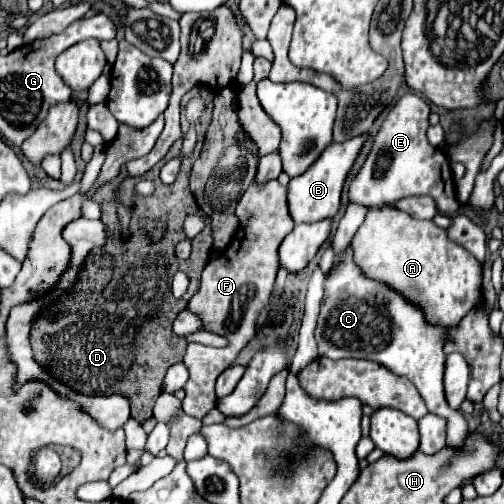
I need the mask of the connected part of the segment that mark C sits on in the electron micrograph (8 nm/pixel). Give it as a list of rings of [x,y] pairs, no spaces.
[[[346,247],[336,257],[330,275],[324,281],[324,301],[318,313],[314,337],[320,357],[370,359],[386,365],[392,373],[408,377],[426,401],[426,409],[446,419],[448,447],[462,449],[470,435],[468,421],[460,411],[452,409],[444,397],[446,329],[450,327],[430,323],[418,305],[402,297],[386,283],[368,279],[354,263],[352,247]]]

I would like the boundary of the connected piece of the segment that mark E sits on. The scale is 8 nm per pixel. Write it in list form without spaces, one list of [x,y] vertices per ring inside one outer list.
[[[404,93],[402,99],[396,101],[396,105],[384,117],[364,165],[352,177],[348,199],[362,201],[366,207],[384,207],[400,197],[430,195],[438,203],[440,213],[454,215],[460,211],[462,205],[454,193],[454,177],[448,157],[438,147],[432,147],[426,139],[428,115],[430,107],[424,99],[420,99],[420,95]]]

